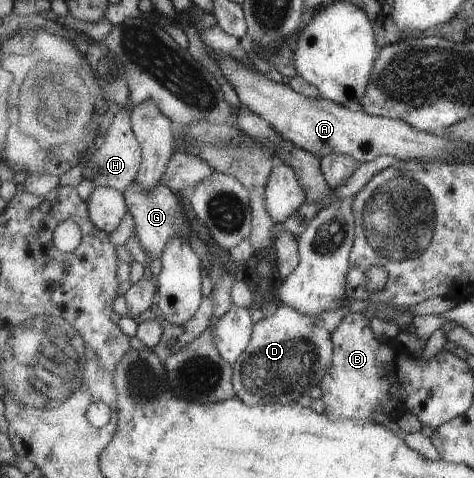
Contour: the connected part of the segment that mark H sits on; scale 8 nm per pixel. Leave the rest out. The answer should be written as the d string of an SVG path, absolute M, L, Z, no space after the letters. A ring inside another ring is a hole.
M128 106L115 114L104 136L103 144L89 157L89 162L83 170L85 179L91 180L96 187L109 187L123 192L136 180L142 163L142 148L132 129Z

